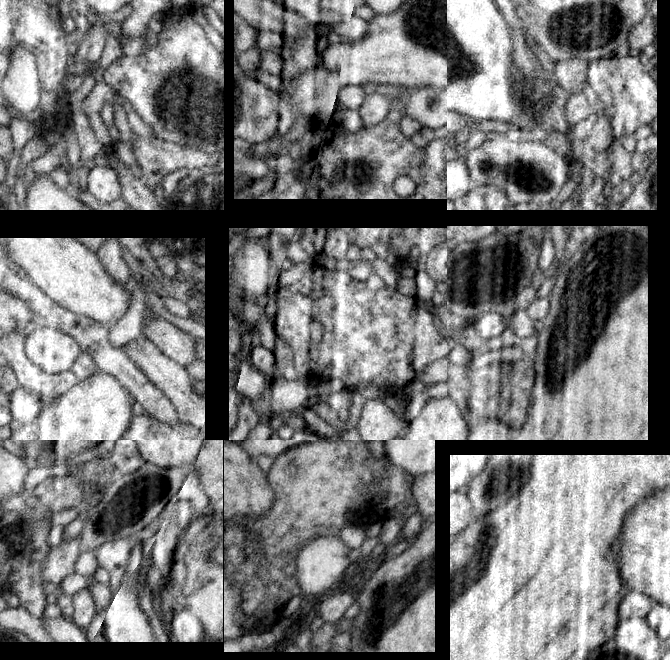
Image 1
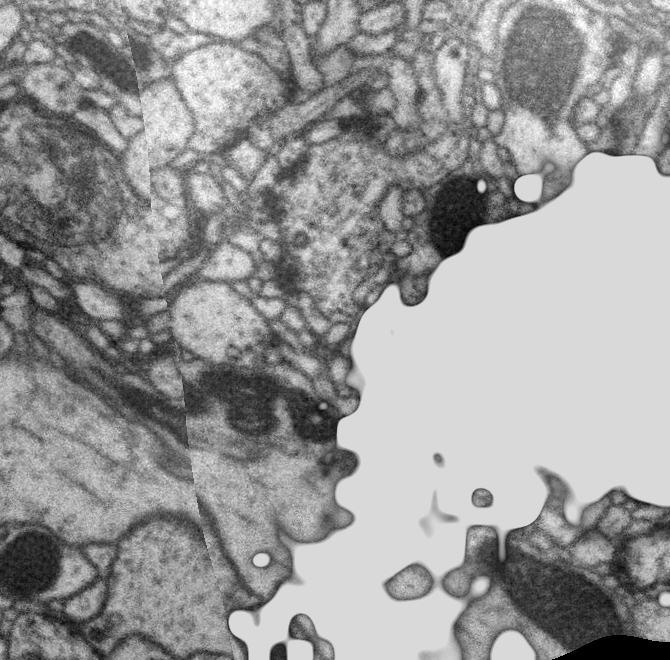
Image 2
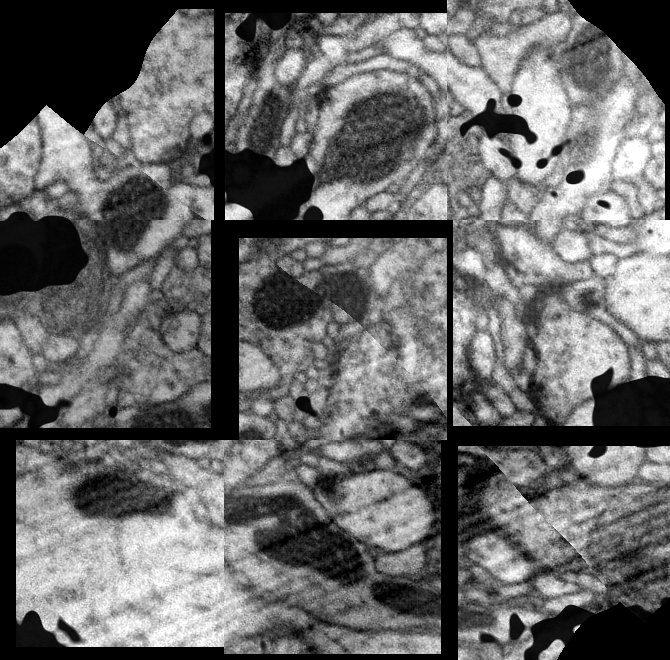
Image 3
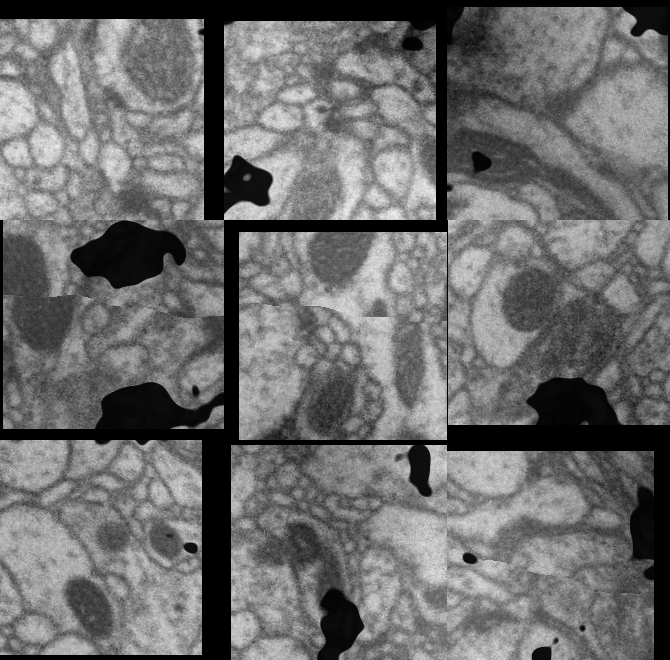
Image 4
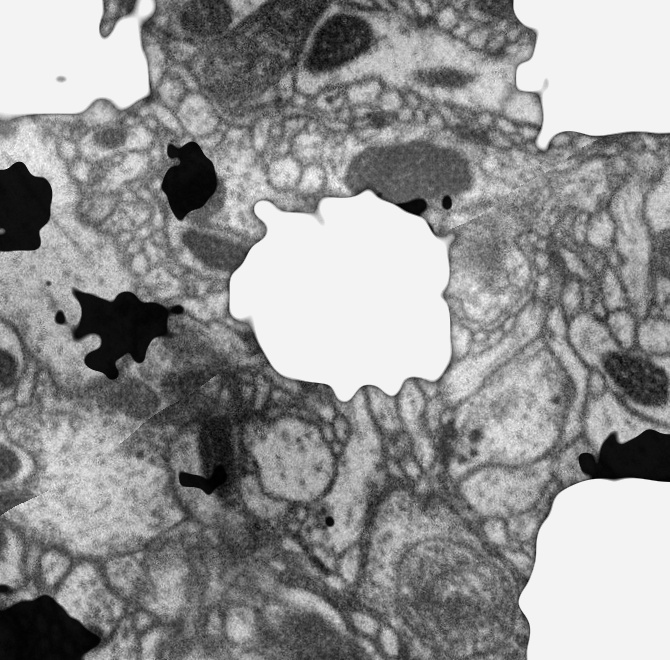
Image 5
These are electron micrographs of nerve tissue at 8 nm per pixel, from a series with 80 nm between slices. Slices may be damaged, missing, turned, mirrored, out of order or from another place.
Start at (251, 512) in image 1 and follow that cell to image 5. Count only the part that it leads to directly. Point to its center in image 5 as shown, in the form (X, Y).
(492, 493)

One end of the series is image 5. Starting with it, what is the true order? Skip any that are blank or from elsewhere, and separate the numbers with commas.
5, 4, 3, 2, 1

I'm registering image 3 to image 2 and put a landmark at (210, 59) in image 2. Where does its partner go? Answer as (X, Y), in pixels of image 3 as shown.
(609, 347)

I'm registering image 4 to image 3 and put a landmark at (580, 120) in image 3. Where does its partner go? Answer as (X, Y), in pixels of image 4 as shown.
(301, 204)

